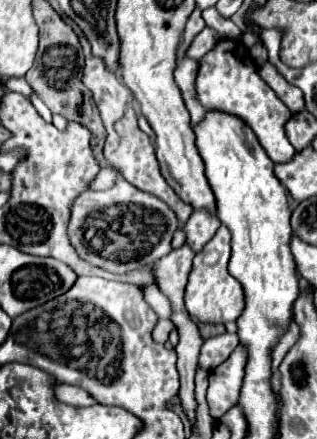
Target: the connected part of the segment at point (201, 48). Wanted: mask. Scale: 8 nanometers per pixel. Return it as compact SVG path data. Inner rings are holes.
M204 28L194 40L192 40L192 44L188 46L188 50L186 50L186 58L192 58L192 60L198 60L198 58L202 58L212 46L214 46L214 42L218 42L220 40L220 36L212 30L212 28Z

